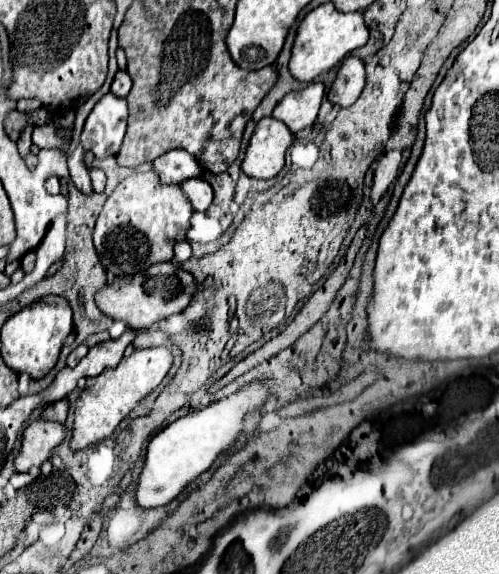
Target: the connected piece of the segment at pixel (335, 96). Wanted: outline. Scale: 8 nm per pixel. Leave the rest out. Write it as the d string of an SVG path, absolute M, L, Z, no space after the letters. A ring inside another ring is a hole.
M348 56L338 68L338 78L328 90L328 100L332 104L346 108L358 100L364 86L366 86L364 62L360 58Z

